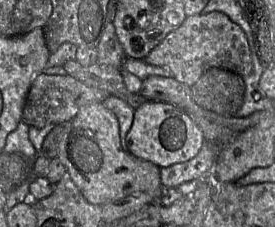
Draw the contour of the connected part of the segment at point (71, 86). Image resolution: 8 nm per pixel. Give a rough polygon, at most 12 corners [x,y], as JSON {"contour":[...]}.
{"contour":[[38,74],[22,122],[70,121],[110,94],[70,75]]}

